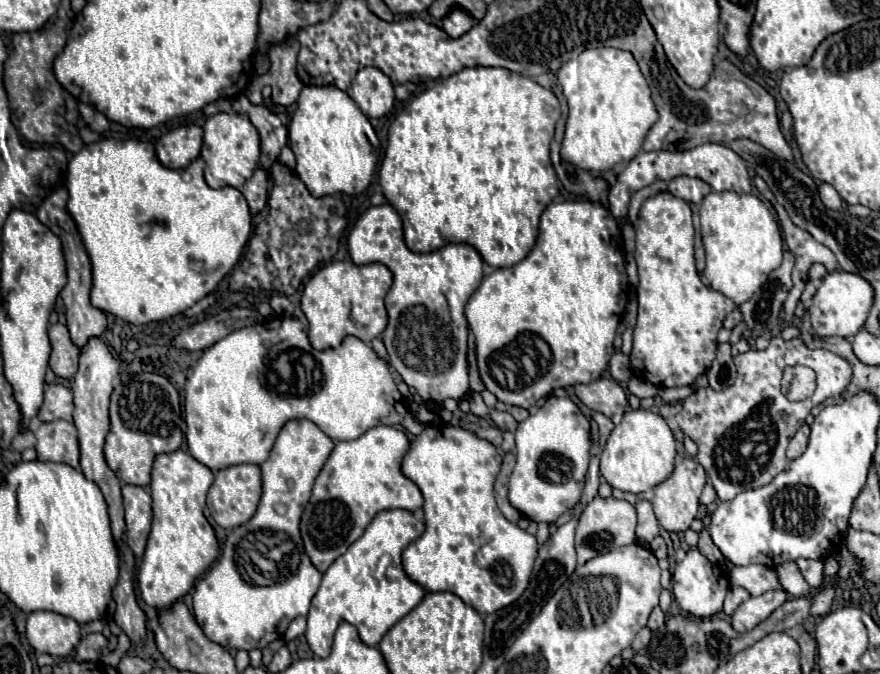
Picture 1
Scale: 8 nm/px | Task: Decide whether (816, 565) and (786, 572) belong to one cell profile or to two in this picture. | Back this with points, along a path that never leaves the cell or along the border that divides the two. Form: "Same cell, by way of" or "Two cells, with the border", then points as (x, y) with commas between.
Two cells, with the border (795, 561), (805, 581), (808, 582), (813, 590)

